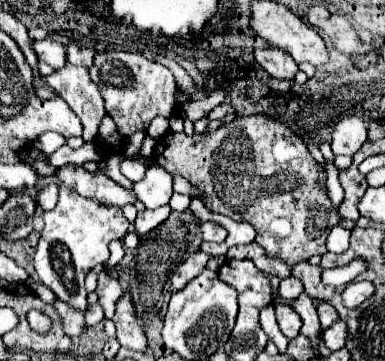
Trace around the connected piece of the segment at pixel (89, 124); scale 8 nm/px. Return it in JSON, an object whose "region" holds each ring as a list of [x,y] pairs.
{"region":[[[66,63],[62,69],[50,73],[46,83],[58,91],[58,95],[70,105],[70,109],[80,117],[84,133],[82,139],[94,143],[94,133],[104,117],[104,101],[98,87],[92,83],[88,69]]]}

